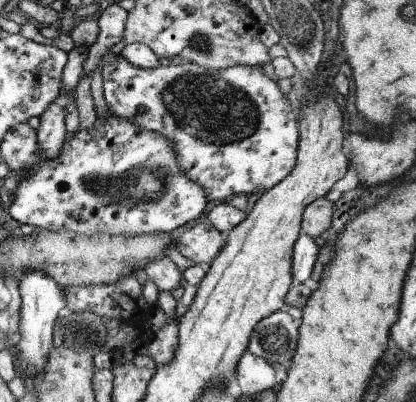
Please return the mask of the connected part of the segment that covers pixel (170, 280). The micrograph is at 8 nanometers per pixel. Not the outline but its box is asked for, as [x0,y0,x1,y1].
[143,257,183,295]

